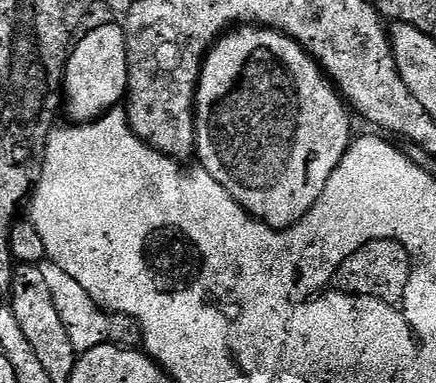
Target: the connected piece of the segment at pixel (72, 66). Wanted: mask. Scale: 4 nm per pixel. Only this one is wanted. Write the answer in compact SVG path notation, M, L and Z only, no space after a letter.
M122 25L95 26L85 34L72 45L63 77L65 114L67 110L68 119L75 124L94 122L116 109L127 96L127 41Z

